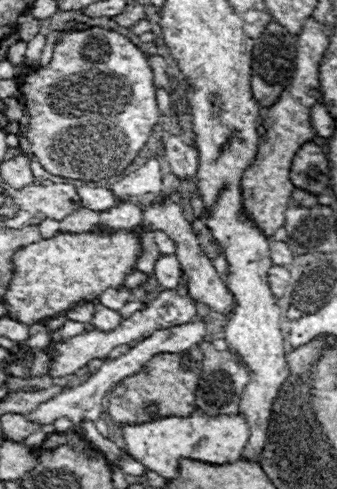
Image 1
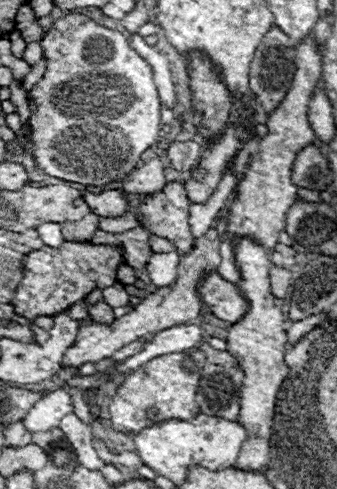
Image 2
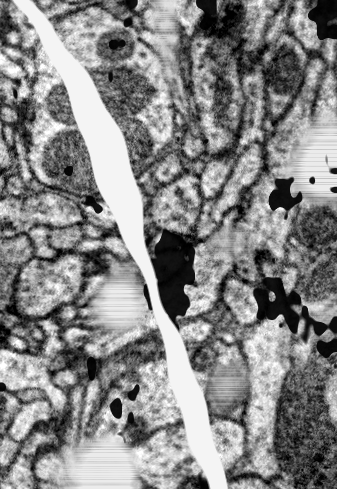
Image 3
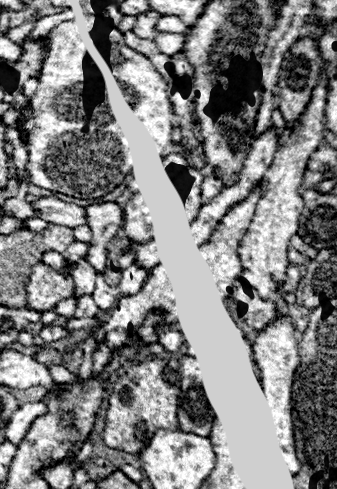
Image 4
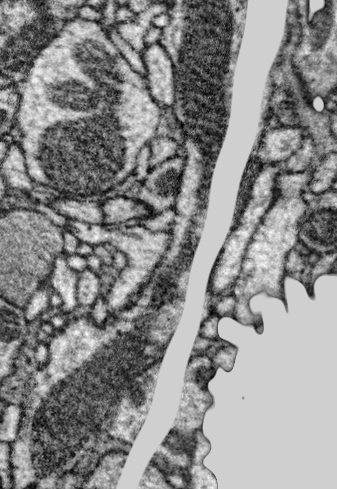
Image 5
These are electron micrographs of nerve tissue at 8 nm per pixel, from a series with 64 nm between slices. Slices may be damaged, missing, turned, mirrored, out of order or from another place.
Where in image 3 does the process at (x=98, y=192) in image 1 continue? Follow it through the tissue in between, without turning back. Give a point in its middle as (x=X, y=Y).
(x=106, y=216)

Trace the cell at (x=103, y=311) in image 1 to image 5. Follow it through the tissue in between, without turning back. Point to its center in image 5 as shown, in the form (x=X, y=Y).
(x=89, y=289)

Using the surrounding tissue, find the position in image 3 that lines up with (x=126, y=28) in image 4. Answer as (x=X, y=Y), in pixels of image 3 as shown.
(x=138, y=22)

